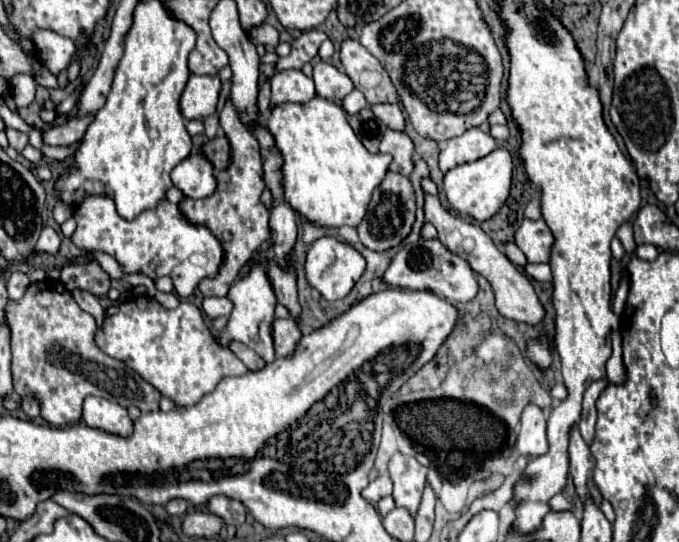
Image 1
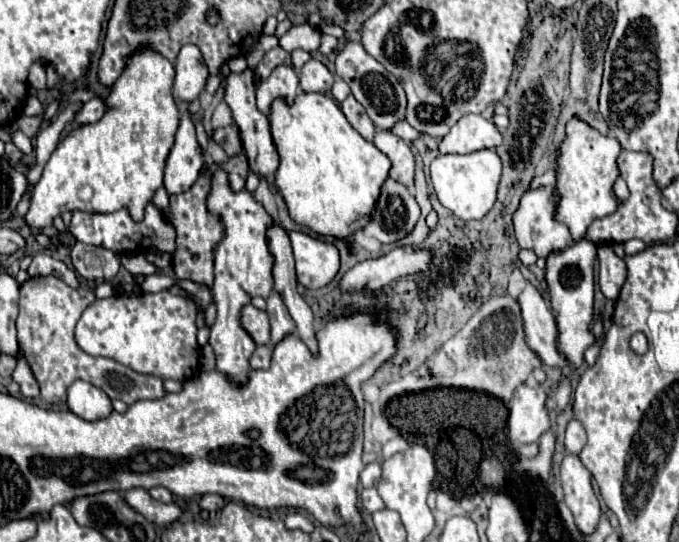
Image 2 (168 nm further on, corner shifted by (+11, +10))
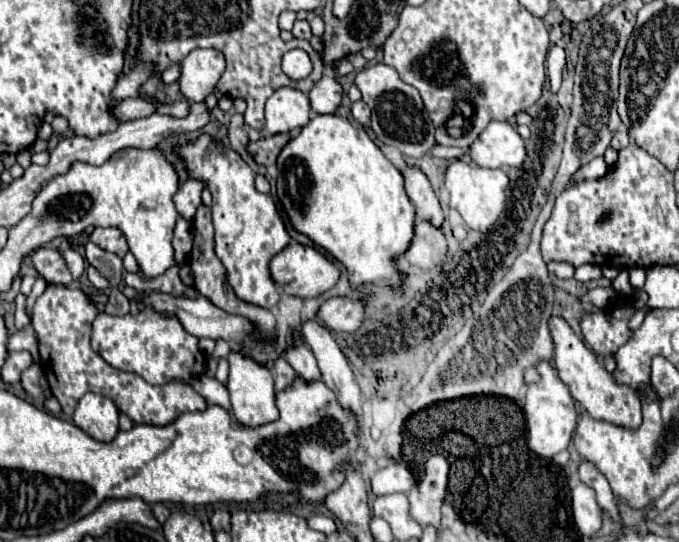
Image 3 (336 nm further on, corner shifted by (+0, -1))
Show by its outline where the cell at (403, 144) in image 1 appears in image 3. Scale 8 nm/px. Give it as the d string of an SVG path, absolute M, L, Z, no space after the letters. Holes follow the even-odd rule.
M417 167L403 171L403 177L405 177L407 195L409 195L411 203L415 205L417 217L423 221L429 221L435 227L441 227L443 225L443 211L441 211L439 199L435 197L435 193L431 189L429 179Z

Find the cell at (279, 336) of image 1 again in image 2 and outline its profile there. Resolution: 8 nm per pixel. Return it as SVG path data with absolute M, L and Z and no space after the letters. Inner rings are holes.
M252 304L242 308L242 326L254 338L256 344L268 344L270 340L270 320L264 310L258 310Z

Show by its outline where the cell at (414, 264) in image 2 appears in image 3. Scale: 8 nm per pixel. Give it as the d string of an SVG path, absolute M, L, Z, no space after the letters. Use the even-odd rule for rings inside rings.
M331 297L319 307L317 317L331 331L353 333L363 323L363 305L347 297Z

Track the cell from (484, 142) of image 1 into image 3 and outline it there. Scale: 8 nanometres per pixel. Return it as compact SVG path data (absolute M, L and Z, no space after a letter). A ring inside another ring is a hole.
M491 121L471 145L471 159L479 167L521 167L527 159L525 141L507 121Z

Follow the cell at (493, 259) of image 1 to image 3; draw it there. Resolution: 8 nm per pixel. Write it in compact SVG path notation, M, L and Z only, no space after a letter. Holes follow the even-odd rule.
M561 317L551 319L551 335L555 343L555 365L559 369L561 379L571 387L575 401L579 401L593 419L631 429L639 427L643 417L641 399L637 397L637 393L627 385L615 383L615 377L609 371L605 371L603 363L597 361L595 353L589 347L585 347L585 343L573 333L573 329Z

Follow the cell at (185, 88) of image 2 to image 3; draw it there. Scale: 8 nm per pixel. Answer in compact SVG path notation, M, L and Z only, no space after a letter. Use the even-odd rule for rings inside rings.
M193 49L181 61L181 91L189 101L203 101L213 93L225 71L225 57L215 49Z

